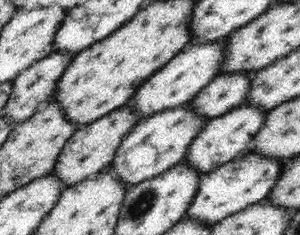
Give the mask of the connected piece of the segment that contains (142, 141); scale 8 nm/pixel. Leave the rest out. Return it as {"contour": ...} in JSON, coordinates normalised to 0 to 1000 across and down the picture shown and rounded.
{"contour":[[[637,434],[477,502],[403,604],[367,702],[370,719],[433,796],[520,757],[527,740],[547,736],[617,677],[637,604],[683,545],[693,511],[697,502],[637,455]]]}

